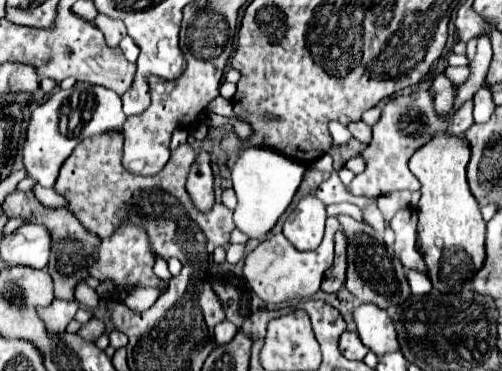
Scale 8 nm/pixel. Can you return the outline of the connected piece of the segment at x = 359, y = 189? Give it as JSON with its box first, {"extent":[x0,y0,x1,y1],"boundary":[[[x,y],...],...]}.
{"extent":[346,91,448,197],"boundary":[[[428,91],[400,95],[392,101],[388,101],[382,109],[378,123],[372,127],[374,137],[359,153],[366,159],[366,169],[364,169],[364,173],[356,175],[350,185],[346,185],[346,191],[352,195],[358,195],[358,197],[380,197],[384,193],[402,191],[402,189],[418,191],[420,183],[410,173],[408,159],[418,149],[418,145],[426,143],[434,133],[446,131],[446,129],[448,129],[448,119],[434,117]]]}

